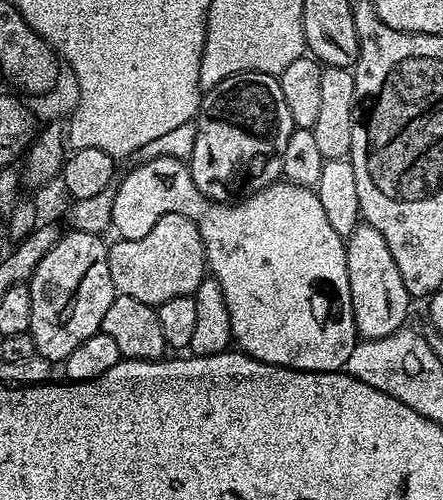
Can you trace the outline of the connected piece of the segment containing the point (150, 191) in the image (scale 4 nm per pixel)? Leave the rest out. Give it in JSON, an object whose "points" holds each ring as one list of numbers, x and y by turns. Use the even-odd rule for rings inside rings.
{"points":[[158,156,155,160,144,160,136,163,136,168,123,180,123,185,118,185,115,201,113,202,112,221,116,225,123,224,124,233,149,234,153,226,157,226,157,218,165,214,185,214,201,230,201,238,207,255,207,267,210,275,221,286,221,294,225,294,225,306,229,306,229,322,231,323,231,338,237,345,238,351,254,360,260,360,266,364,276,364,282,368,296,368,302,372,338,372,346,369,349,362,349,354,353,354,357,343,355,331,355,315,353,314,353,302,349,290,349,270,347,269,347,245,344,237,329,226,329,218,325,218,325,209,321,207,321,198,317,198,314,187,306,188,300,184,290,182,276,182,268,188,262,188,238,202,220,202,210,200,205,194,197,190,197,186,191,177,191,169,184,161,172,156]]}

